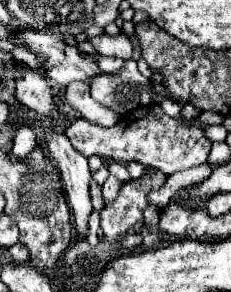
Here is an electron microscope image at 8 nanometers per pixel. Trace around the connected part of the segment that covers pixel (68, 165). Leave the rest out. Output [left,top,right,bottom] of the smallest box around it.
[44,130,92,238]

